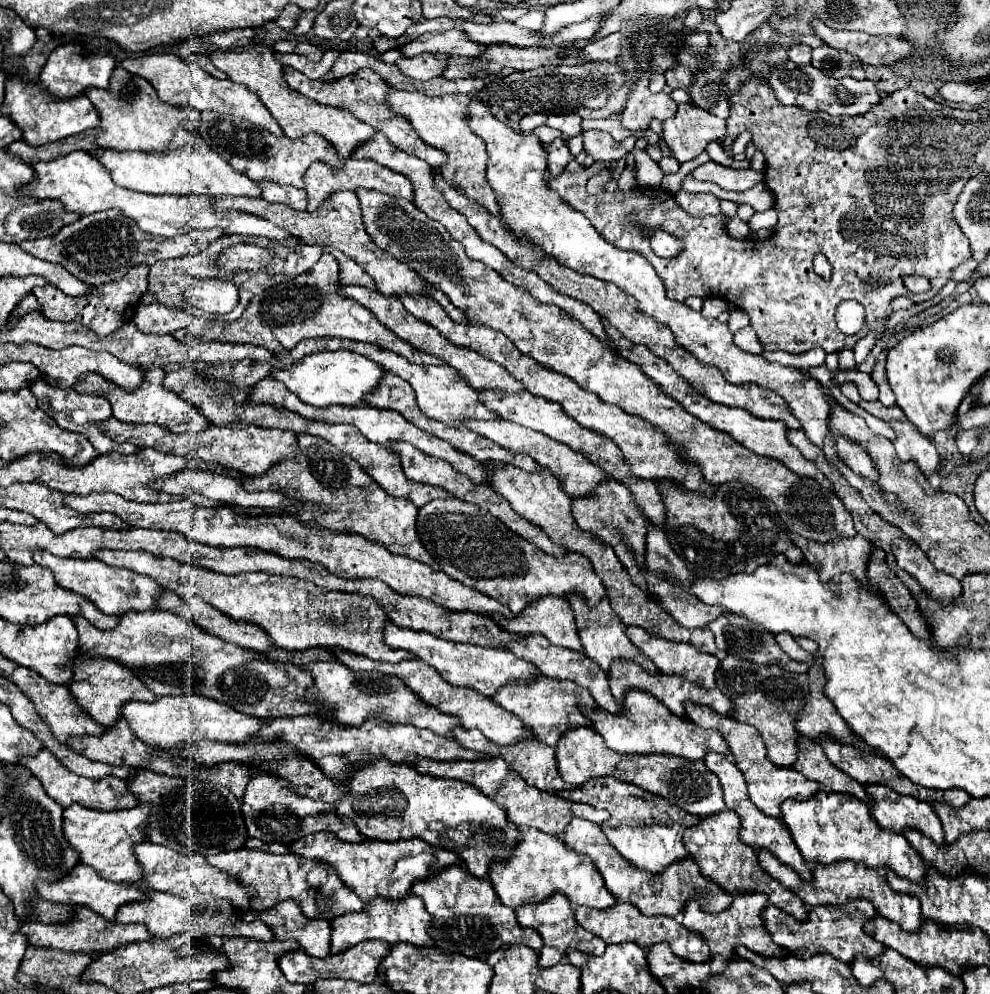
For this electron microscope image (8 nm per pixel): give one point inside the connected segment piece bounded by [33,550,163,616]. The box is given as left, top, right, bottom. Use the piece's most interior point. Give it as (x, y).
(113, 590)

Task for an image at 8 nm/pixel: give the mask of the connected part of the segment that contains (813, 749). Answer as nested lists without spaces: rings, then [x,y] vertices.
[[[807,738],[799,740],[799,758],[793,764],[793,768],[797,772],[801,772],[805,778],[825,784],[827,792],[851,794],[851,796],[859,798],[861,802],[865,802],[867,806],[875,804],[873,798],[867,794],[867,790],[863,786],[859,786],[859,782],[855,782],[851,776],[837,770],[827,760],[827,756],[823,754],[821,744],[815,742],[815,740],[807,740]]]

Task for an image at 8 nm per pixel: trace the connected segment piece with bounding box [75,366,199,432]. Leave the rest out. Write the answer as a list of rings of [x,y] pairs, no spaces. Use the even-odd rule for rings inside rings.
[[[147,368],[147,374],[145,374],[145,380],[141,384],[139,390],[135,392],[125,392],[123,388],[115,386],[113,382],[105,382],[105,378],[101,378],[99,374],[87,374],[83,380],[79,380],[79,384],[75,384],[75,390],[77,392],[83,392],[83,394],[97,394],[97,396],[107,396],[111,408],[113,408],[113,416],[117,420],[123,420],[123,422],[135,422],[135,424],[159,424],[171,432],[191,432],[195,426],[195,422],[199,422],[199,412],[183,402],[183,398],[179,398],[175,392],[167,390],[163,386],[163,378],[165,378],[165,370],[163,368]]]

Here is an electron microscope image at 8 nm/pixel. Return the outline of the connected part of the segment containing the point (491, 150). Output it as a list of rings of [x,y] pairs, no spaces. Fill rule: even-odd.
[[[471,98],[469,102],[469,116],[471,130],[475,130],[475,134],[487,144],[487,180],[497,196],[499,206],[503,206],[501,210],[505,222],[517,236],[523,234],[527,242],[531,242],[535,248],[541,248],[545,256],[555,258],[559,264],[573,268],[581,274],[591,274],[599,280],[613,282],[623,292],[635,296],[643,314],[667,324],[675,334],[675,340],[685,350],[695,354],[699,362],[717,366],[727,378],[727,382],[751,382],[783,396],[791,412],[801,420],[803,432],[809,436],[809,440],[823,448],[823,438],[827,436],[827,418],[831,418],[831,398],[823,384],[803,374],[803,370],[771,364],[759,354],[743,352],[735,346],[733,334],[727,324],[719,322],[717,318],[703,318],[701,312],[687,308],[683,302],[667,298],[663,280],[655,274],[655,268],[641,254],[617,250],[615,246],[611,246],[579,210],[565,204],[559,194],[549,188],[543,176],[547,172],[547,150],[535,136],[523,136],[513,132],[489,112],[487,104],[479,102],[477,98]]]

